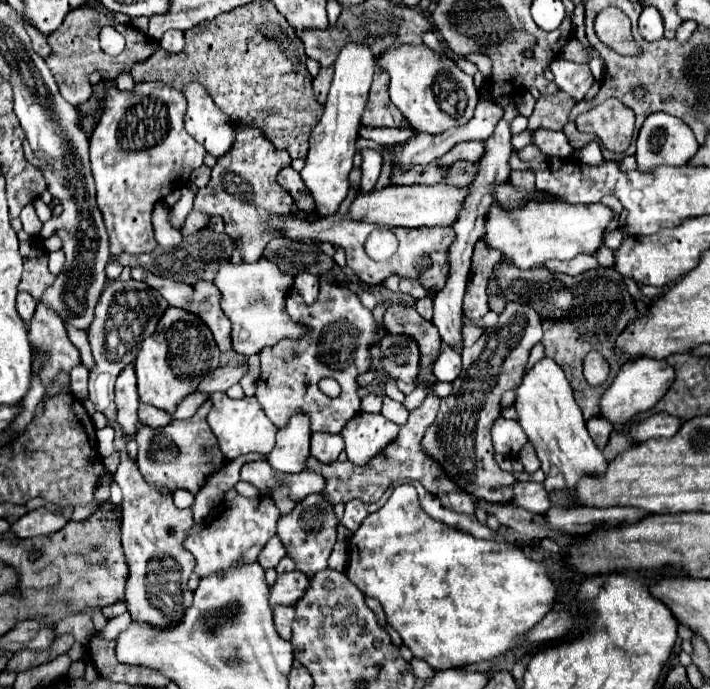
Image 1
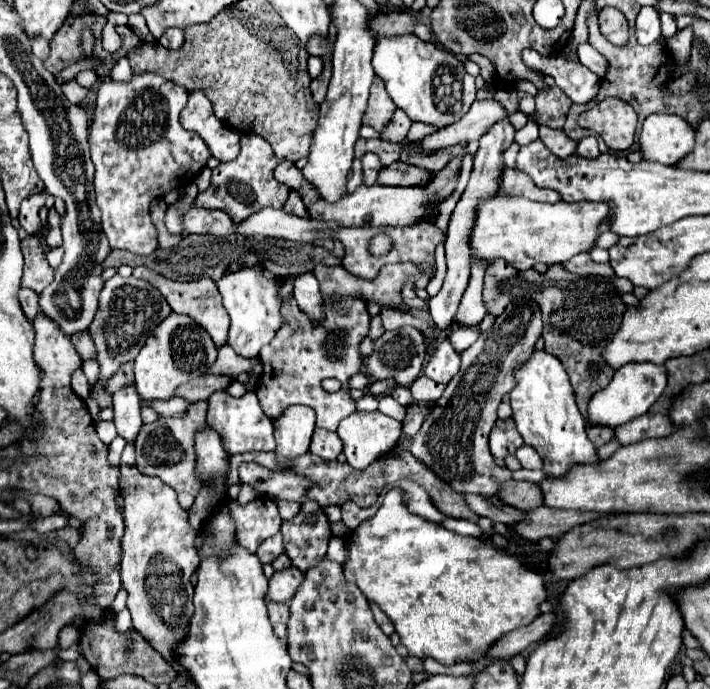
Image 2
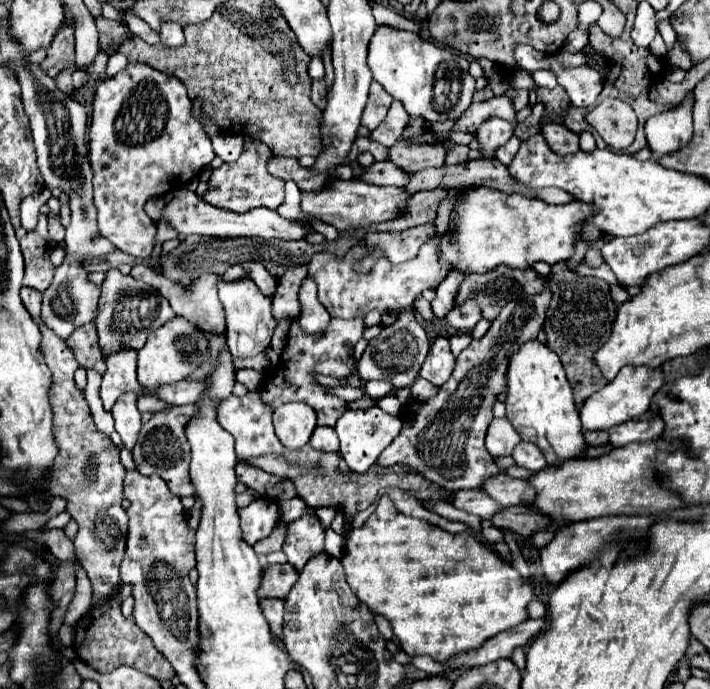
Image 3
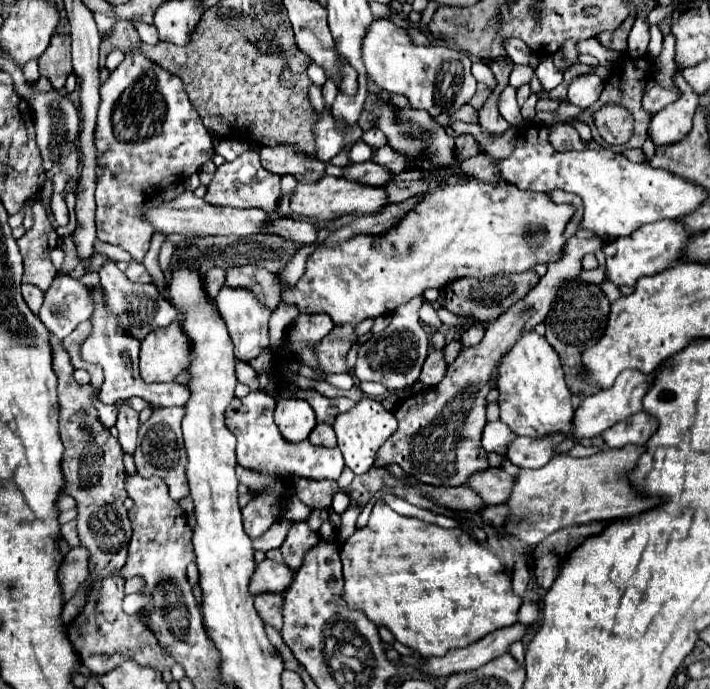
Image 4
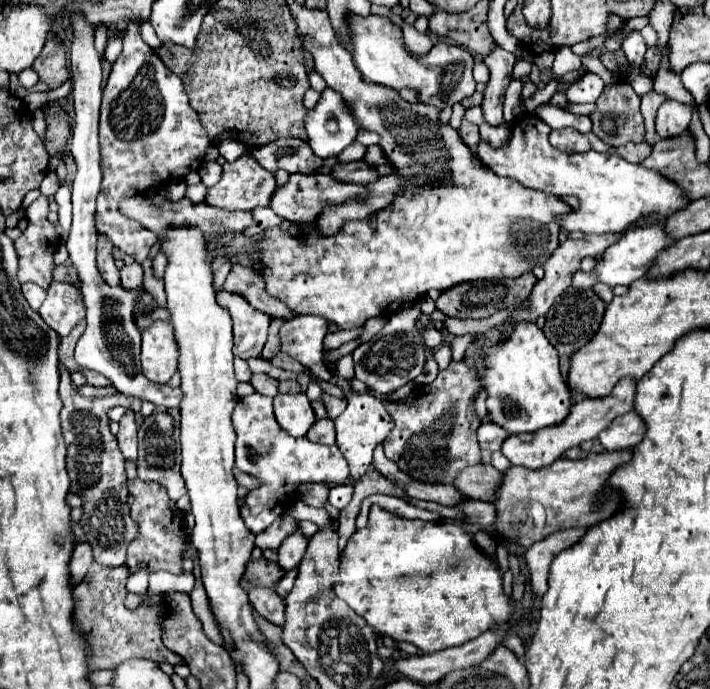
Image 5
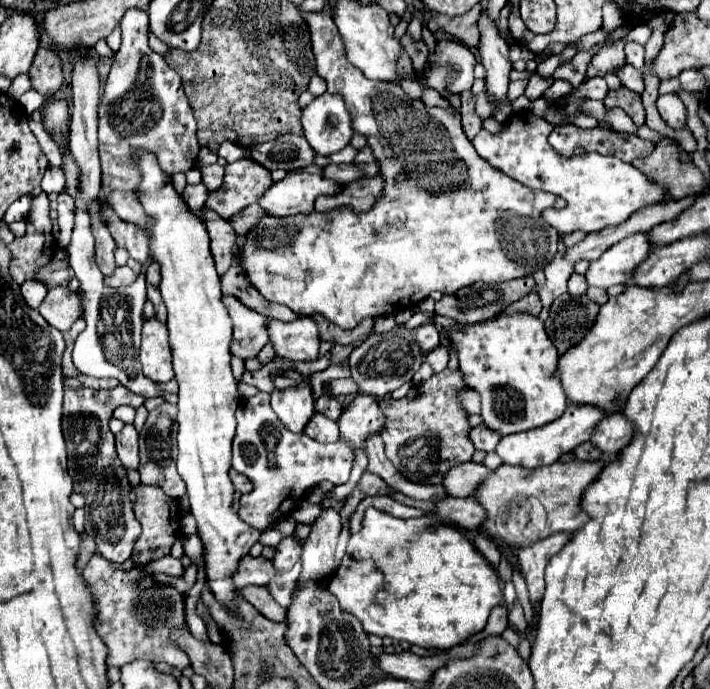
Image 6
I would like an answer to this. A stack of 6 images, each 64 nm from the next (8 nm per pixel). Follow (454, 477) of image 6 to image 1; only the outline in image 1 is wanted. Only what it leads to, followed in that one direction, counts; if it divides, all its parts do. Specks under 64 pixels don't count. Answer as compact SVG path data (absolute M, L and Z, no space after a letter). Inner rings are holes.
M516 482L514 484L514 504L536 514L546 514L552 506L544 484L536 482Z

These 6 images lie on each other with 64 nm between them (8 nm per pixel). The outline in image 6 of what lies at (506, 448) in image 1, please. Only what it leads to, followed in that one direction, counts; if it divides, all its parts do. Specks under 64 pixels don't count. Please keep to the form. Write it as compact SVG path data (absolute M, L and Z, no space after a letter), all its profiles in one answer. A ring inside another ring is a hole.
M480 424L480 426L472 428L470 438L472 438L476 450L492 452L492 450L498 446L498 440L500 440L502 436L498 436L498 432L490 432L490 428L486 428L484 424Z

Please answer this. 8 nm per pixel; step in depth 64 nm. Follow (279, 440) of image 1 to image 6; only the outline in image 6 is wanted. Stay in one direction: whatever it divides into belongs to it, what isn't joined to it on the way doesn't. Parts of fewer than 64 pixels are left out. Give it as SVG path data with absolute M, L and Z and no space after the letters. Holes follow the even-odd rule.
M302 382L296 388L274 390L272 410L290 432L302 432L314 416L314 398L308 382Z

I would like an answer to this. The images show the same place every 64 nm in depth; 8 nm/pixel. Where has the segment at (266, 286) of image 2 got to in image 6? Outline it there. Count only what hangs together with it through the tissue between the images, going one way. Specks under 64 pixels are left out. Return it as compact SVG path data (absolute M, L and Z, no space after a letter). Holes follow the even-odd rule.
M222 296L222 302L230 310L230 318L234 322L234 340L232 340L232 354L240 358L254 358L268 342L266 320L248 306L244 306L236 296Z

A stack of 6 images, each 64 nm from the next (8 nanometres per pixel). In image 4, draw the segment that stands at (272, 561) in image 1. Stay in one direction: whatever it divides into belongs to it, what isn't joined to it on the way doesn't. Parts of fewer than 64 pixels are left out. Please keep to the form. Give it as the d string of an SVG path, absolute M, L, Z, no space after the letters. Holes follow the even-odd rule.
M286 518L276 520L264 536L260 536L260 538L254 540L254 548L256 550L262 550L262 552L280 548L282 542L284 542L284 538L286 538L286 534L288 534L288 530L290 530L290 526L292 526L292 522L286 520Z

